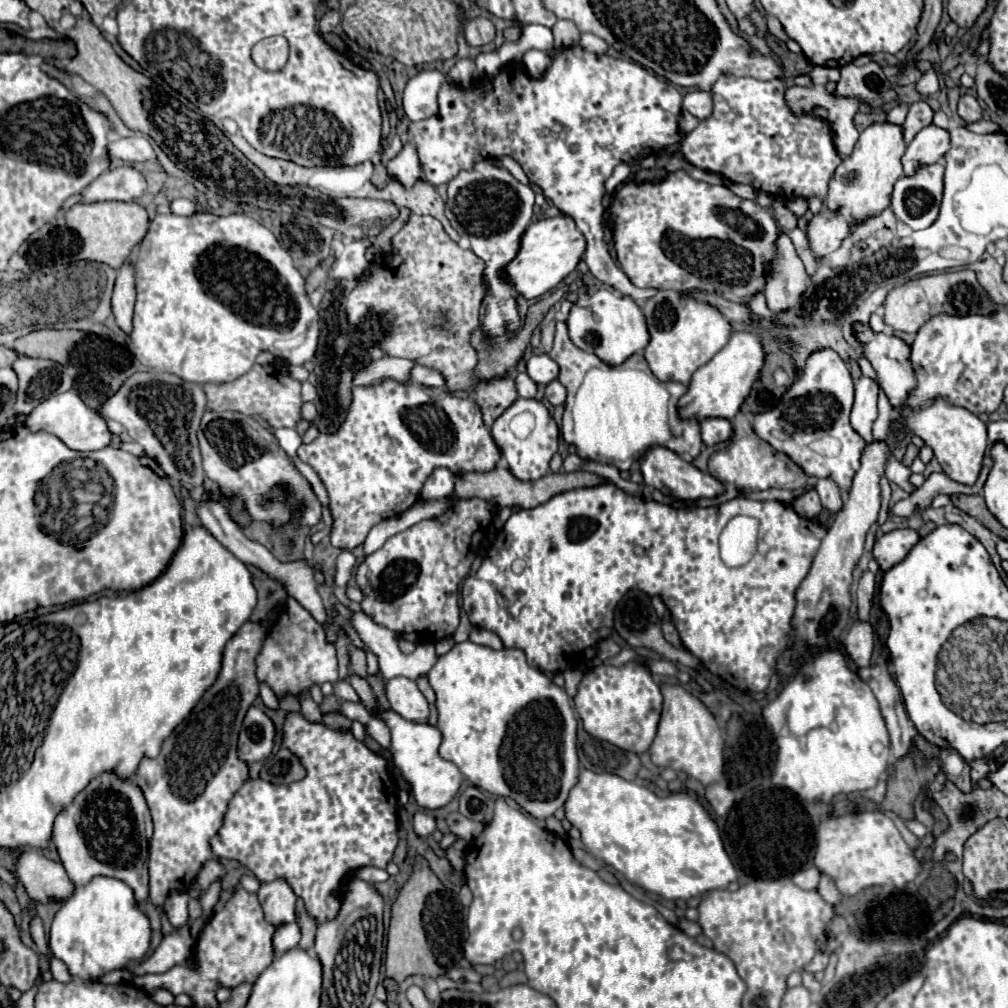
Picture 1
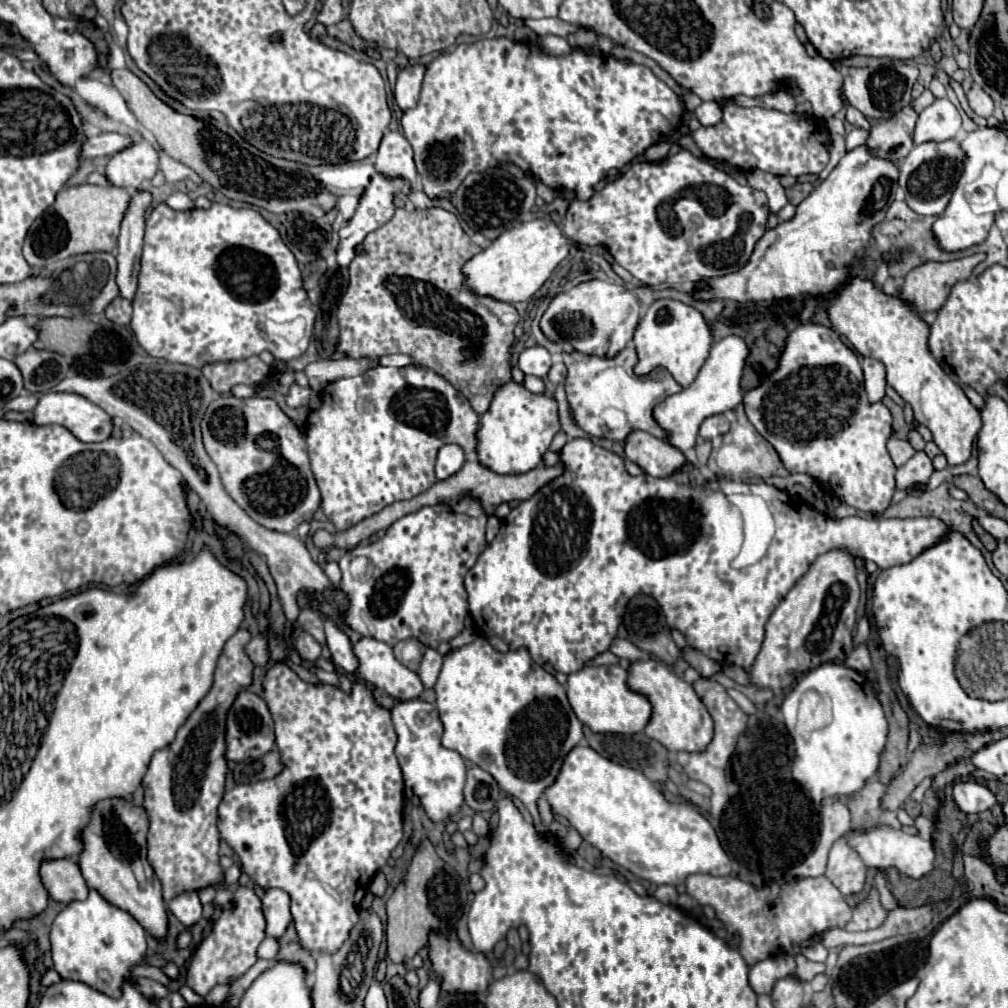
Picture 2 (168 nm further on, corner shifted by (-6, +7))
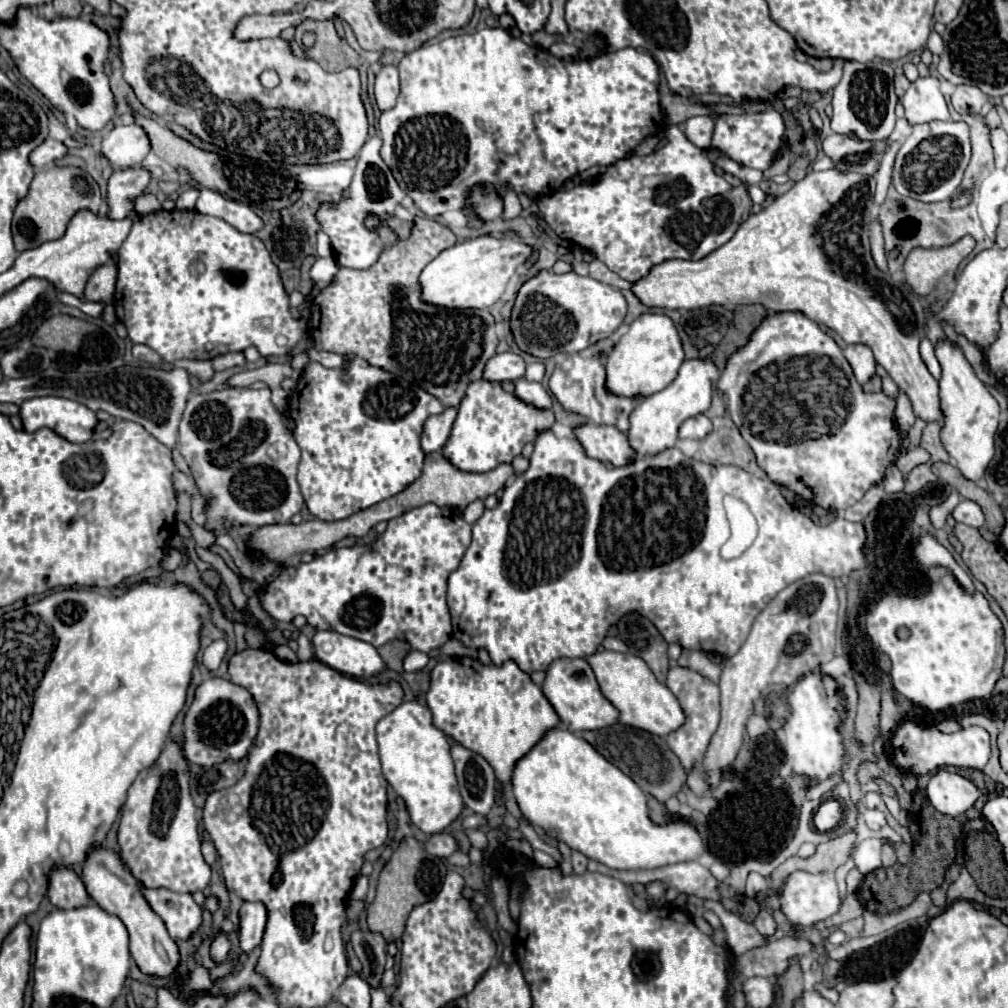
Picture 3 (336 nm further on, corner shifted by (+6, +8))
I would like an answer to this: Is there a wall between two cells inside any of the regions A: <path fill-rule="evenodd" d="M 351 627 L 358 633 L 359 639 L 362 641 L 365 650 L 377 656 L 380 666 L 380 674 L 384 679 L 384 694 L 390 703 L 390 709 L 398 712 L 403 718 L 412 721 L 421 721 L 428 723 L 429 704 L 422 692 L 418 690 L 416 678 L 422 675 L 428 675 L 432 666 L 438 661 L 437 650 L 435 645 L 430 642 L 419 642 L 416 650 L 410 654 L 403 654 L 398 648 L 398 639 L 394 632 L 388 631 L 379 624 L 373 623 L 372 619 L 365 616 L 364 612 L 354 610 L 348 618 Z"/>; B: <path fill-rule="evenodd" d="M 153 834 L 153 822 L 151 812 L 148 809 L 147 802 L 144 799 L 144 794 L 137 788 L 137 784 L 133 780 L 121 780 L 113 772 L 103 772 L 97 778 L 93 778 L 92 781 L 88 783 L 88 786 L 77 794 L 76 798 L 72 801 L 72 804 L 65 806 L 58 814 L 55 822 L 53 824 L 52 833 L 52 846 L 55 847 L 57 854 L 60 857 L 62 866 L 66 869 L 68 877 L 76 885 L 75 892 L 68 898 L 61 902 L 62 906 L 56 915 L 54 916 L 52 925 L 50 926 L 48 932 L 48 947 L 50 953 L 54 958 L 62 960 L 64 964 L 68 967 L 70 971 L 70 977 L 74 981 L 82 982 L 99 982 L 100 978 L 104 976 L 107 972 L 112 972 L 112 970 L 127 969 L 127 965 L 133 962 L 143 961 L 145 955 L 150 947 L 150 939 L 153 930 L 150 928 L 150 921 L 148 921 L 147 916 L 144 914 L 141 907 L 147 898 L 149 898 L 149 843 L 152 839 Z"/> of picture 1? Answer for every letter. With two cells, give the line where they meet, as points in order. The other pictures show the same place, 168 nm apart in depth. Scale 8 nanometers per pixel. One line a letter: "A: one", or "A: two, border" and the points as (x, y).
A: two, border (384, 679), (395, 675), (404, 675), (415, 681)
B: two, border (76, 887), (86, 883), (96, 875), (116, 877), (133, 892), (135, 902), (140, 907)

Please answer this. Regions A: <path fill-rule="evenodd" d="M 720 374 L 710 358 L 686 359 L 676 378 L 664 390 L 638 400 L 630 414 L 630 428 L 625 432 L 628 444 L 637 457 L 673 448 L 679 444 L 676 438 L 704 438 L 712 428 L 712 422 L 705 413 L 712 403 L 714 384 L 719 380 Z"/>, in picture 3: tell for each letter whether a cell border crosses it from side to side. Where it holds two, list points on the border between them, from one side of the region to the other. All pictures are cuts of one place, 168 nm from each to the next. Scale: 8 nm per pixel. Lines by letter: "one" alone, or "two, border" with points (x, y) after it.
A: two, border (704, 413), (688, 417), (678, 427), (678, 437)

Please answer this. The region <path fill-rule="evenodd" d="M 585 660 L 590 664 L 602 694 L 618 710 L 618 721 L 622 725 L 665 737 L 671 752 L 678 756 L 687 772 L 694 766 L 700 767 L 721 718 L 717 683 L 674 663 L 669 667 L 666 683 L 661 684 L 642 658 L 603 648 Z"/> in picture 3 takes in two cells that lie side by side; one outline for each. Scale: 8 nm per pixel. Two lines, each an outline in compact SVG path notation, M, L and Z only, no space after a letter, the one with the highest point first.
M603 648L590 654L585 660L590 664L602 694L618 710L618 721L622 725L646 730L646 732L663 737L682 727L685 716L678 699L665 684L656 680L645 660L629 653Z
M675 663L669 667L665 685L678 699L685 716L682 727L667 734L665 739L671 752L678 756L681 764L688 772L694 766L700 767L708 743L718 729L721 718L720 689L717 683L712 682L709 678Z

